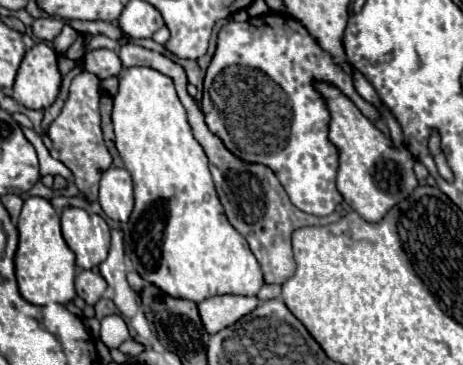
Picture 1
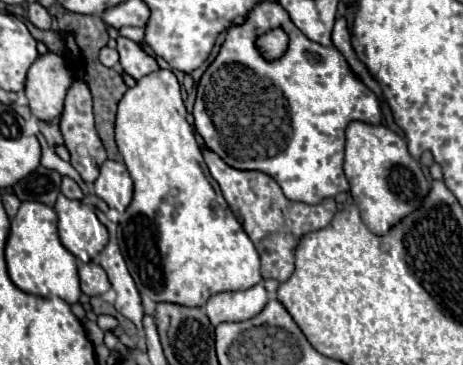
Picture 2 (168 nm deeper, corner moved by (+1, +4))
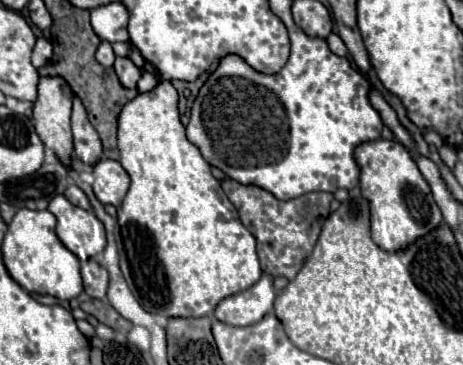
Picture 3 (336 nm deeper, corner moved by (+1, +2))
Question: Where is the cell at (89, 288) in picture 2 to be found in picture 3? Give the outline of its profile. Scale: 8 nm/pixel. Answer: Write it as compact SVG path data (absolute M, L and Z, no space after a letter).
M87 260L81 266L81 276L83 276L83 284L85 284L85 292L91 298L105 298L107 294L107 270L101 268L95 260Z

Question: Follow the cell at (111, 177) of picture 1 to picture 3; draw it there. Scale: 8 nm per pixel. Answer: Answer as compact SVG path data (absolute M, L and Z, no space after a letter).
M103 158L93 168L93 192L101 204L113 204L115 208L121 206L127 190L129 190L129 176L117 160Z

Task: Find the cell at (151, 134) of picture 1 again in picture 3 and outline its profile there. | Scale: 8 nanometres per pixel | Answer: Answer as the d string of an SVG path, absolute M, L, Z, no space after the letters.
M145 62L143 68L155 74L159 84L149 92L137 94L123 106L117 132L121 154L119 162L131 178L129 192L119 214L121 238L125 248L125 258L121 258L121 272L135 300L139 300L139 304L151 314L159 314L165 318L211 316L219 300L247 290L261 278L255 238L241 224L237 210L221 190L219 180L213 178L211 166L201 156L199 148L187 140L185 126L179 118L177 90L151 62Z

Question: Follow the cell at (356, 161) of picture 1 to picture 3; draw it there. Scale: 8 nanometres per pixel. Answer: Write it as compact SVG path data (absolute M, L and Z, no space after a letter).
M371 140L363 142L355 150L355 160L361 168L359 186L363 198L369 200L371 212L371 238L383 250L401 250L415 238L427 234L439 226L441 212L431 196L431 186L423 180L415 158L397 140Z

